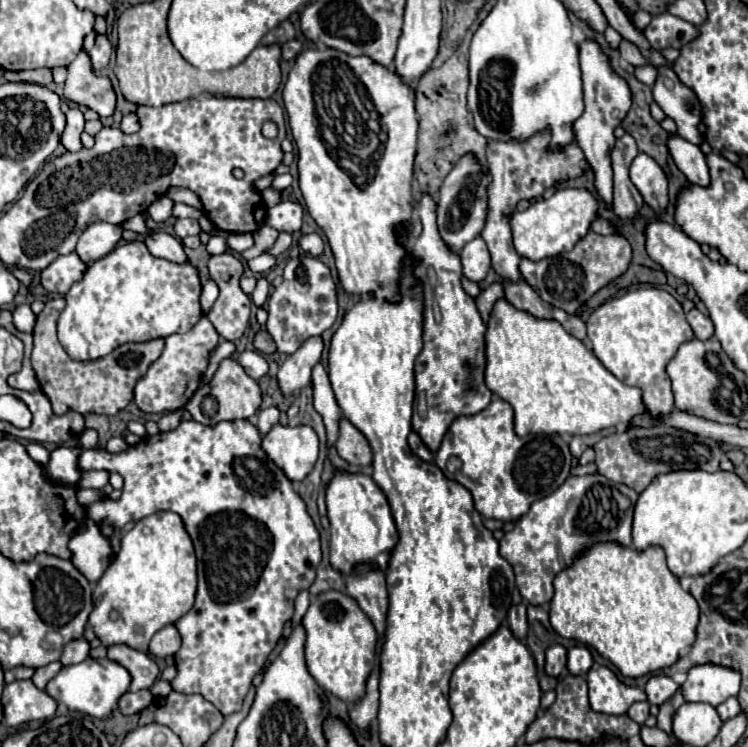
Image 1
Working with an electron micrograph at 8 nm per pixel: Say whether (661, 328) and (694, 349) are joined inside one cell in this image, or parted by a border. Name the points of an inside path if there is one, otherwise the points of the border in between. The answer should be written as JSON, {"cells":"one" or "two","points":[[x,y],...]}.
{"cells":"two","points":[[674,409],[671,379],[667,374],[666,367],[671,358],[677,353],[679,346],[689,342],[694,337]]}

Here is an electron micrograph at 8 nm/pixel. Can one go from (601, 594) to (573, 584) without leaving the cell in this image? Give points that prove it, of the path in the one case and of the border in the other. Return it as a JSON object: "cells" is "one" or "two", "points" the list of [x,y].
{"cells":"one","points":[[587,588]]}

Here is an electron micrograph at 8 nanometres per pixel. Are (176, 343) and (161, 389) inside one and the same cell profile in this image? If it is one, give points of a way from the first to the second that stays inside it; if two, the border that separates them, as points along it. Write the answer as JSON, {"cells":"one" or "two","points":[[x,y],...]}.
{"cells":"one","points":[[173,367]]}

